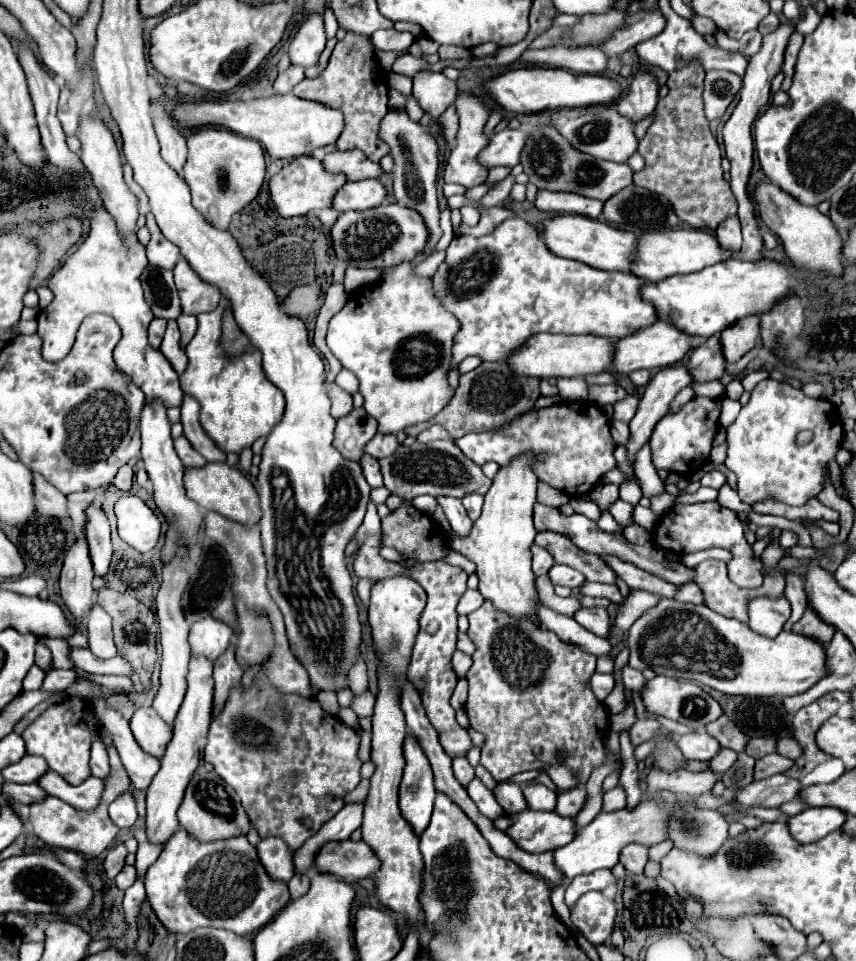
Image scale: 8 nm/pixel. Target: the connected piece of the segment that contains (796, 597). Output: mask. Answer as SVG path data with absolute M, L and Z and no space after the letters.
M792 575L792 579L786 579L786 591L784 597L788 599L790 607L792 607L792 617L788 619L788 623L784 625L786 631L792 629L792 625L804 615L806 611L806 599L804 599L804 587L800 587L800 579L796 579L796 575Z

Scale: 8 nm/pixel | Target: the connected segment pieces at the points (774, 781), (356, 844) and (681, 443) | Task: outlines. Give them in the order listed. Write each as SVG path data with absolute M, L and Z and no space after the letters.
M774 775L762 781L752 781L748 787L736 789L734 797L744 805L762 805L762 807L780 807L782 803L792 801L802 791L802 783L784 775Z
M330 841L316 855L314 869L332 873L344 881L358 881L372 877L380 869L380 859L364 841Z
M694 397L680 411L666 415L654 429L650 439L652 463L656 469L666 469L678 475L692 475L708 463L712 439L718 427L720 417L720 401L708 397Z

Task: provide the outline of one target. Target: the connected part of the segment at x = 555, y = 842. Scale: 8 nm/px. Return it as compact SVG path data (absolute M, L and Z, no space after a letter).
M524 809L516 815L510 815L512 825L506 829L506 835L528 853L554 851L568 845L576 827L572 819L562 819L554 811L532 811Z

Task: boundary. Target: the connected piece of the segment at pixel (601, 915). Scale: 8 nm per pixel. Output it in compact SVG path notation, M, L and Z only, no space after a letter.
M588 891L574 905L572 923L592 945L604 945L614 931L616 913L614 901L606 899L600 891Z

